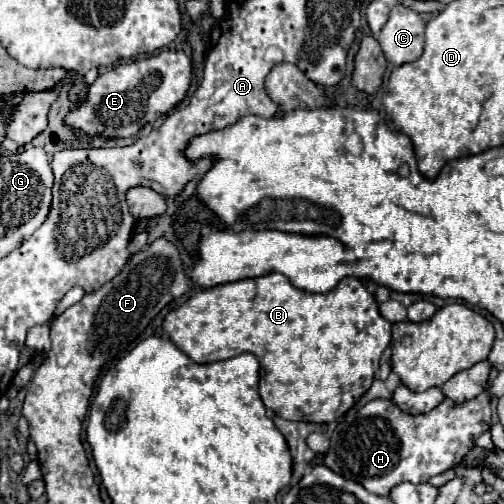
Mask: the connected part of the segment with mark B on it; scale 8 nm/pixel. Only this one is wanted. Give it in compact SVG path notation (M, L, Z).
M278 272L200 290L166 314L162 330L190 360L196 360L196 364L210 364L252 352L260 362L260 396L264 406L284 420L302 422L332 422L348 412L372 386L380 356L392 336L392 324L380 316L376 298L358 278L344 278L334 290L314 294L294 288L290 280Z

